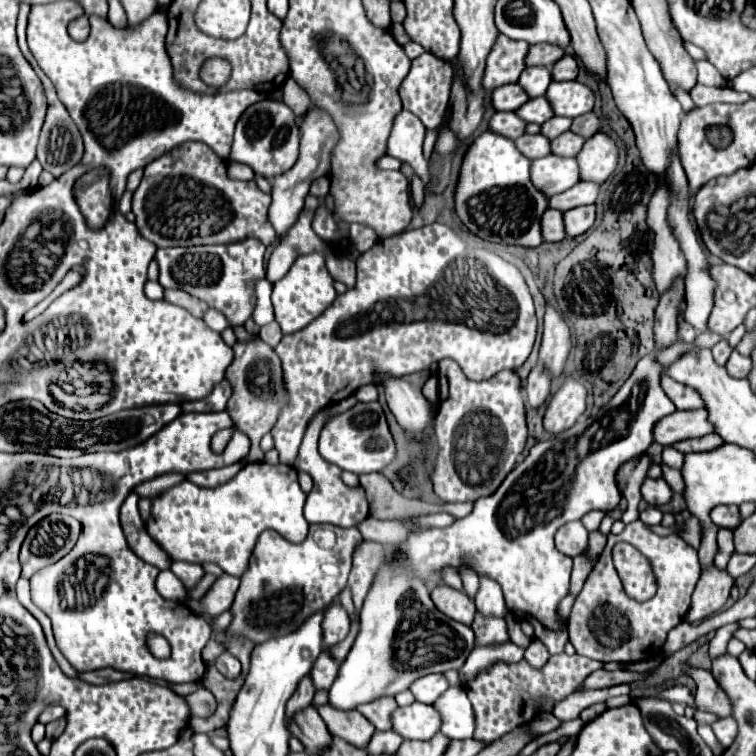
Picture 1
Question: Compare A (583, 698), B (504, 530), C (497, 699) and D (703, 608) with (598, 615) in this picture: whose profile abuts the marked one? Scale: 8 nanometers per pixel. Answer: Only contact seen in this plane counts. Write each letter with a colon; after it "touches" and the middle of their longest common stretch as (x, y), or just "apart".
A: apart
B: touches (567, 631)
C: touches (589, 657)
D: touches (692, 593)

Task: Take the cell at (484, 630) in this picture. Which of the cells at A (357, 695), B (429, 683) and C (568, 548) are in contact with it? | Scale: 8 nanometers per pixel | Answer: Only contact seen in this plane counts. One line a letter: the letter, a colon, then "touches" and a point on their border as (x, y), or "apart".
A: touches (474, 636)
B: apart
C: apart

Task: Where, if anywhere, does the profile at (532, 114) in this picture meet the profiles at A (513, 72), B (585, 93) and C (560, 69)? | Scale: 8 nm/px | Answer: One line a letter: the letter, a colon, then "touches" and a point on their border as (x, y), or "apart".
A: apart
B: touches (550, 104)
C: apart

